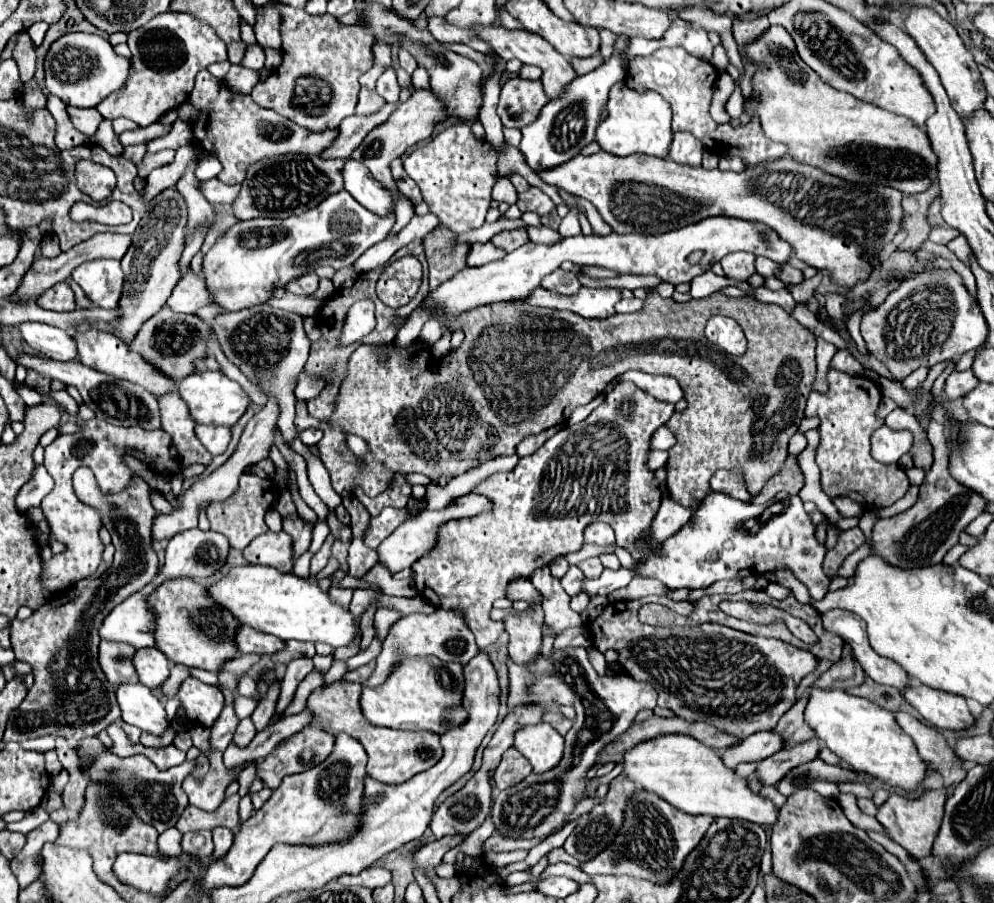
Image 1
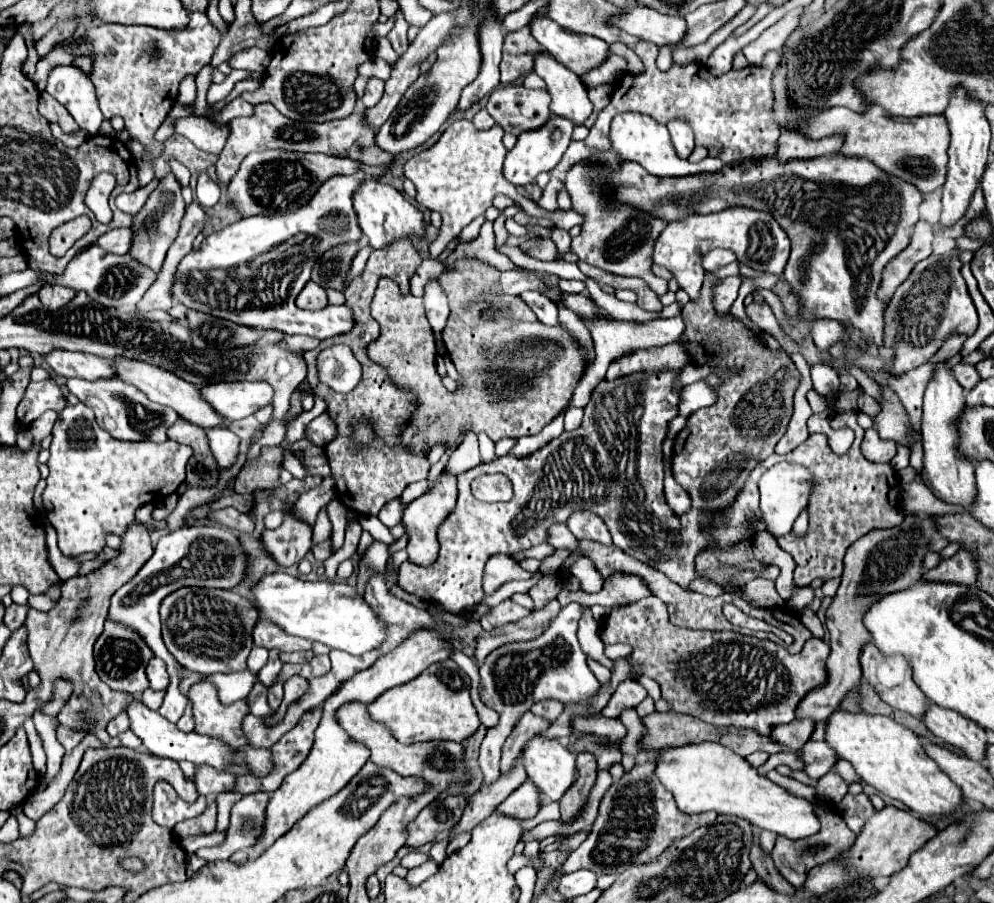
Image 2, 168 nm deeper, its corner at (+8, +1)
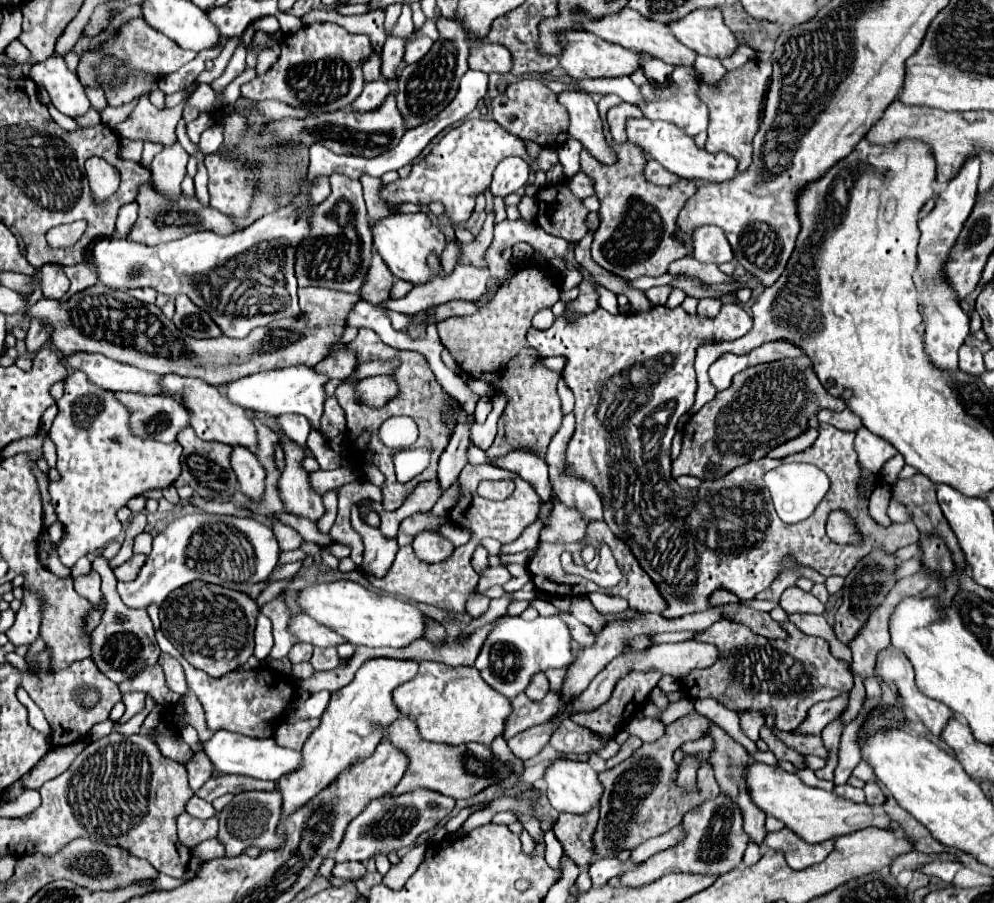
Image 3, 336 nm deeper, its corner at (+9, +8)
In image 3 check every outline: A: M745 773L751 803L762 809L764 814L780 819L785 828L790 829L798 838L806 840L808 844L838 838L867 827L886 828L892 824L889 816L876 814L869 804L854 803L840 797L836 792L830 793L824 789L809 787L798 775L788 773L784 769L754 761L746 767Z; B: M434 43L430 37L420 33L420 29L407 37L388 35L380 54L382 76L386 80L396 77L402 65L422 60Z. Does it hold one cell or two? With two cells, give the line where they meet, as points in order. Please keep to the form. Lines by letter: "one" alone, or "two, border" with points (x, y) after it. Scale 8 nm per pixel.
A: one
B: two, border (423, 36), (413, 37), (408, 42), (402, 57), (404, 63)

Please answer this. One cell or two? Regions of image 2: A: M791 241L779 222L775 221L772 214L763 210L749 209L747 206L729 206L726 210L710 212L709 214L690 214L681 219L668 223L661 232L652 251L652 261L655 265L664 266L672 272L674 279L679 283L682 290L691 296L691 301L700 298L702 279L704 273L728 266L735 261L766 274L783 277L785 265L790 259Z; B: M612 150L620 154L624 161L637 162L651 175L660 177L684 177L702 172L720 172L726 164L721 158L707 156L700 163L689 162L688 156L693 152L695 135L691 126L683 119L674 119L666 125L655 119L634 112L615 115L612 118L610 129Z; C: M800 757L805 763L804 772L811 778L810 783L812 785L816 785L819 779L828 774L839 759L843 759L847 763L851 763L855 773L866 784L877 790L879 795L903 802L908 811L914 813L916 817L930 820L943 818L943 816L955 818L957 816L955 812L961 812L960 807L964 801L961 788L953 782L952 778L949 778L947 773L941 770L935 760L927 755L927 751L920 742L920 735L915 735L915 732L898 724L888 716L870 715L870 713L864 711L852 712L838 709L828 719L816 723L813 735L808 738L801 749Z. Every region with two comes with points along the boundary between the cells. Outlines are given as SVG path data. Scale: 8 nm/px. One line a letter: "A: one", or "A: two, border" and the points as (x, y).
A: two, border (736, 260), (730, 249), (712, 248), (701, 259), (701, 266), (705, 271)
B: two, border (666, 125), (665, 127), (669, 132), (674, 150), (681, 157), (687, 159)
C: two, border (828, 719), (825, 726), (825, 740), (839, 758)

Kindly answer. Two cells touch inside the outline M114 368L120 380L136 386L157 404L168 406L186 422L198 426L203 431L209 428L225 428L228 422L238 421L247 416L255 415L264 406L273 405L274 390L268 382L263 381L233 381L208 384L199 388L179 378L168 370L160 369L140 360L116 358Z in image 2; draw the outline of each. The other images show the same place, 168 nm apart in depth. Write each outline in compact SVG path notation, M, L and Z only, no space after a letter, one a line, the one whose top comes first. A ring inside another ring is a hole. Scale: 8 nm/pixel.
M122 357L112 361L120 380L124 380L128 382L128 384L136 386L136 388L144 392L147 398L153 402L175 410L175 413L181 418L184 418L186 422L198 426L203 431L209 428L228 427L228 420L225 420L223 416L219 415L215 408L203 398L200 388L195 386L195 384L190 384L190 382L179 378L179 376L173 374L173 372L160 369L159 366L153 366L140 360L128 360Z
M233 381L208 384L201 394L228 422L255 415L264 406L273 405L274 390L268 382Z

